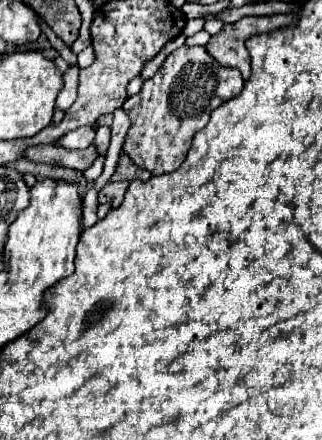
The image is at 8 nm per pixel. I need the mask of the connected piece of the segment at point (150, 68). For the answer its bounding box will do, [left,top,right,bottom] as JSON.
[141,34,185,80]

